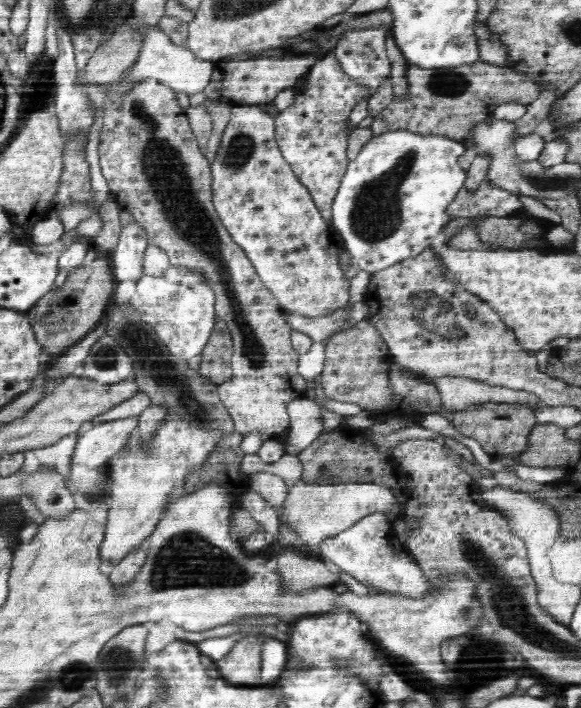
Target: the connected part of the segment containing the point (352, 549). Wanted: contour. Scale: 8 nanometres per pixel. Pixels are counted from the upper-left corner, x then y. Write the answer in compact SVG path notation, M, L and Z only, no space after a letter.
M382 511L364 515L364 518L353 523L351 527L348 527L348 530L343 530L340 534L333 535L332 538L324 539L324 542L320 542L316 548L320 550L321 558L333 562L342 572L350 574L358 582L364 582L364 580L368 582L367 587L369 589L384 590L388 594L402 594L406 598L420 598L430 589L430 584L423 575L420 565L411 556L402 541L396 538L392 525Z

